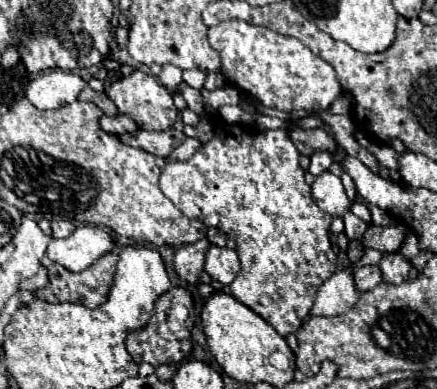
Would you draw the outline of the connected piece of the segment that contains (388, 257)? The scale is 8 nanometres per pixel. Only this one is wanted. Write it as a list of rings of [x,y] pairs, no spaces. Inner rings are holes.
[[[386,253],[378,263],[378,267],[382,269],[384,281],[394,285],[408,279],[408,273],[410,273],[410,261],[404,259],[400,253]]]

